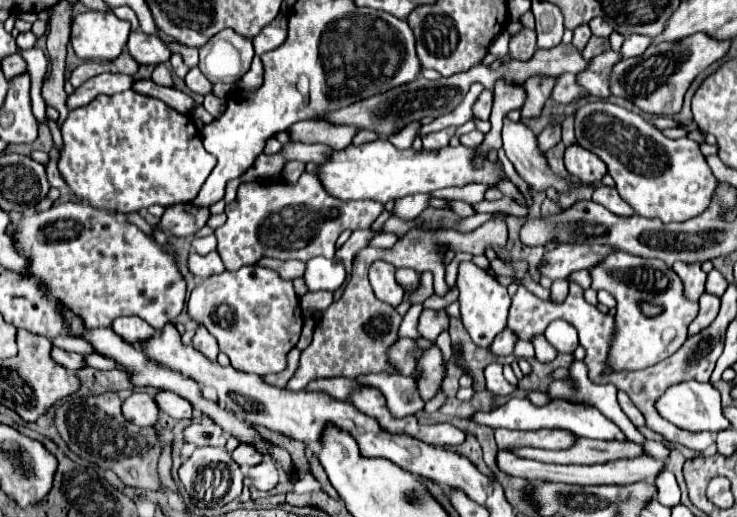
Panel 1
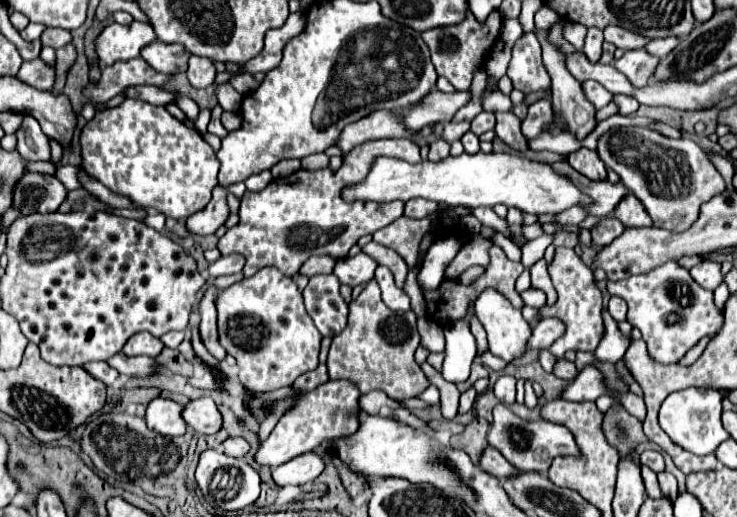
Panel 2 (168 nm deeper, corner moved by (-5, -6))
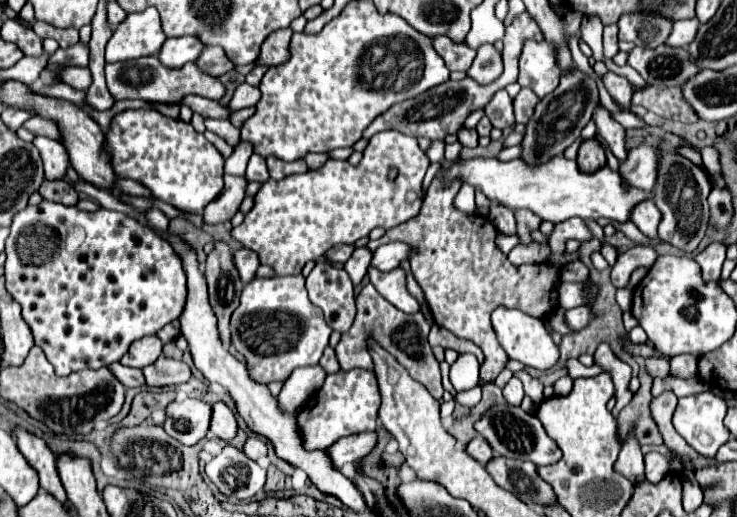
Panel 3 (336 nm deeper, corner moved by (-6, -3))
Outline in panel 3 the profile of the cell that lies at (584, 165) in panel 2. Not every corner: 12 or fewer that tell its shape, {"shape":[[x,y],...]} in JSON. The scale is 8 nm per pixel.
{"shape":[[598,138],[582,140],[578,166],[584,172],[606,166]]}

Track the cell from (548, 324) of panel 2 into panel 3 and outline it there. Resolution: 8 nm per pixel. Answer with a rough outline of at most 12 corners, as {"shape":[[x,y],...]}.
{"shape":[[594,308],[566,310],[566,324],[582,330],[594,320]]}

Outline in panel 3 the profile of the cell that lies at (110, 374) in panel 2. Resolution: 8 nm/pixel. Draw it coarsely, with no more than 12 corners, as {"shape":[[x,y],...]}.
{"shape":[[112,364],[114,376],[124,386],[144,386],[142,370]]}

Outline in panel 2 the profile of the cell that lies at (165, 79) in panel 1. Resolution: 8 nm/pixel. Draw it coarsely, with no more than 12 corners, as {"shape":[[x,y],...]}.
{"shape":[[177,93],[175,105],[195,121],[199,115],[197,103],[185,93]]}

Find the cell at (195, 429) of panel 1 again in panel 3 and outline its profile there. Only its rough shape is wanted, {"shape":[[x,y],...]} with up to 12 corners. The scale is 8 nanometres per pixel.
{"shape":[[250,436],[244,452],[258,460],[268,454],[268,446],[258,436]]}

